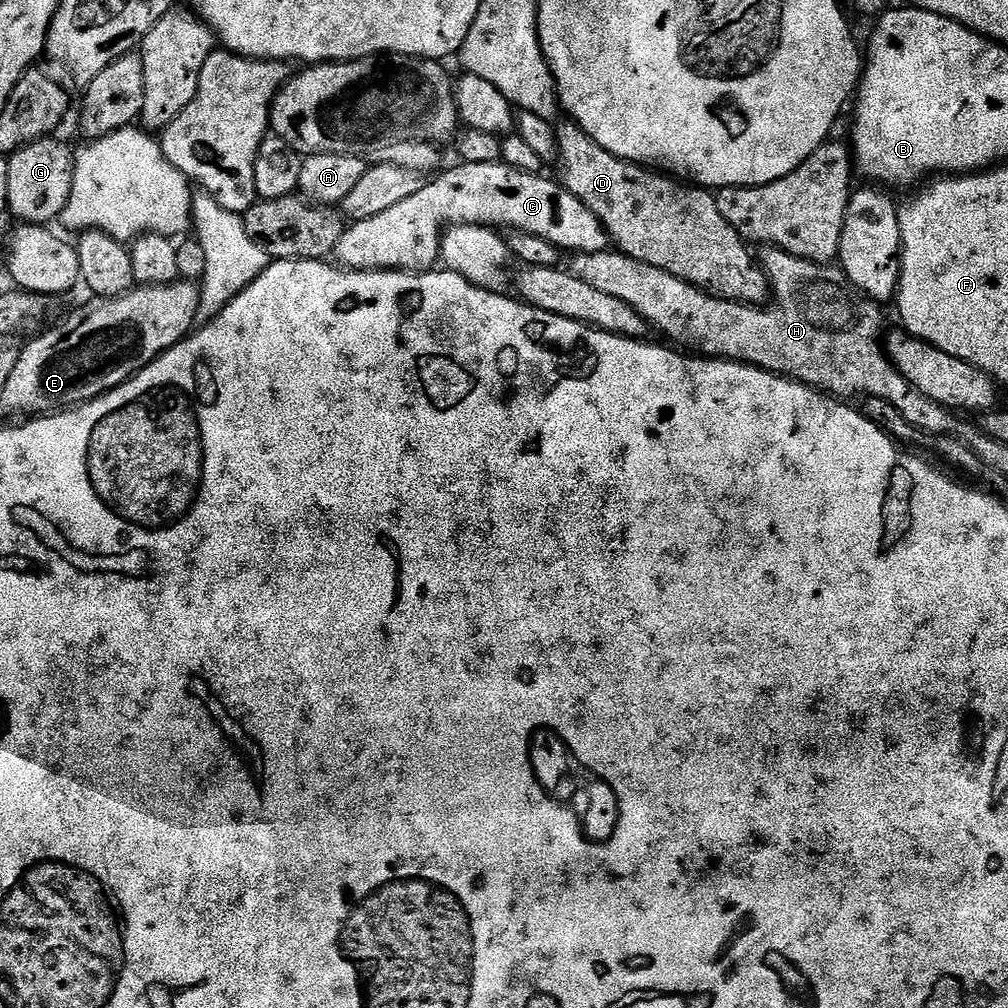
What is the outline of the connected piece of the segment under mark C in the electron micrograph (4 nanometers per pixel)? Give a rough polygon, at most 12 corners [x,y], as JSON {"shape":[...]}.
{"shape":[[457,163],[345,227],[354,272],[437,267],[458,224],[598,254],[608,231],[563,183]]}

